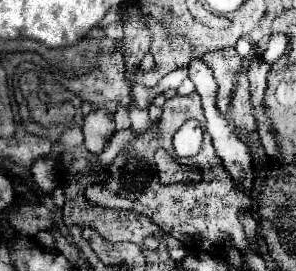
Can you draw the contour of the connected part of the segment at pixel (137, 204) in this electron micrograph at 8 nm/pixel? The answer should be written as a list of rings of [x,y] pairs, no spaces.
[[[196,91],[189,95],[177,95],[168,99],[162,109],[164,109],[164,113],[162,113],[160,121],[154,123],[146,133],[136,135],[136,139],[130,141],[130,143],[114,157],[114,161],[112,161],[110,167],[108,167],[108,181],[106,181],[106,183],[98,183],[98,185],[90,185],[90,187],[98,187],[100,193],[90,193],[90,199],[88,199],[88,201],[94,203],[94,205],[114,207],[114,209],[126,209],[126,211],[132,211],[132,213],[136,213],[136,215],[148,217],[148,219],[150,219],[152,223],[156,223],[164,233],[176,237],[176,239],[182,241],[188,249],[194,249],[194,251],[216,251],[216,249],[222,245],[222,241],[224,241],[225,227],[231,227],[229,212],[236,211],[236,213],[238,213],[240,207],[250,207],[252,201],[250,201],[248,193],[242,193],[242,189],[236,187],[236,183],[232,181],[232,177],[230,177],[228,171],[224,169],[222,161],[218,161],[218,155],[214,153],[212,139],[210,139],[210,135],[206,133],[201,124],[202,149],[200,149],[200,153],[198,153],[198,155],[192,155],[192,157],[178,157],[178,163],[200,167],[202,173],[204,173],[204,179],[202,179],[198,185],[186,185],[186,183],[162,185],[162,183],[158,181],[156,167],[154,167],[152,161],[150,161],[150,159],[154,159],[154,151],[156,151],[158,147],[170,147],[170,151],[174,151],[174,147],[172,147],[172,137],[174,137],[174,133],[184,125],[184,121],[205,117],[201,98]]]

